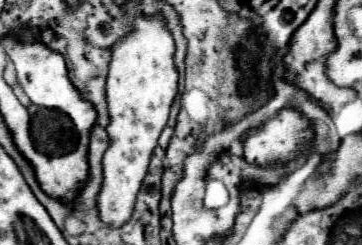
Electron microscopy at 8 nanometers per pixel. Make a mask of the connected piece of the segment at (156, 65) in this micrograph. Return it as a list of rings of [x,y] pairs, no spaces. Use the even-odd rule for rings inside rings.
[[[137,16],[133,20],[133,30],[119,38],[111,50],[107,74],[107,104],[111,114],[107,132],[111,146],[103,156],[105,180],[99,194],[99,214],[109,226],[123,226],[131,218],[149,158],[157,146],[159,134],[167,126],[169,108],[177,96],[179,84],[173,54],[175,40],[161,16]]]

